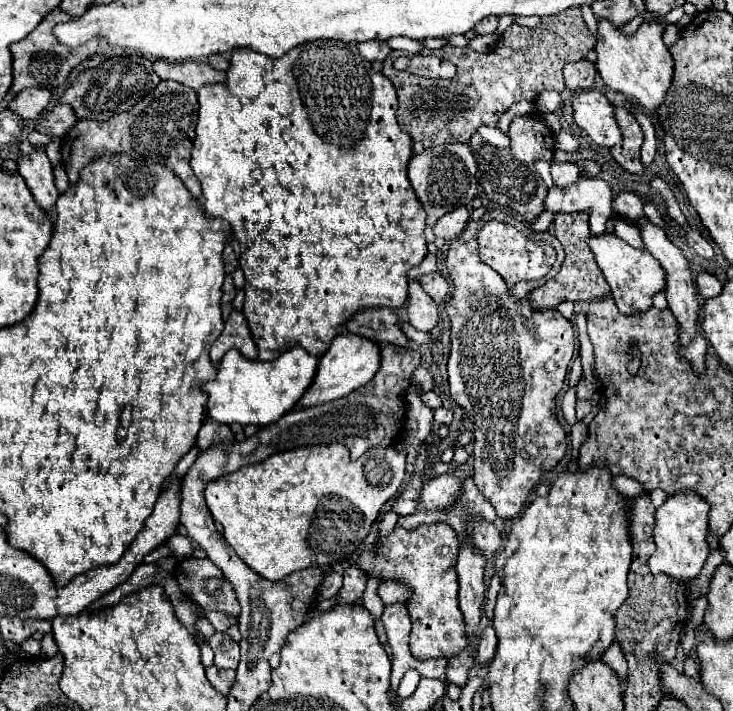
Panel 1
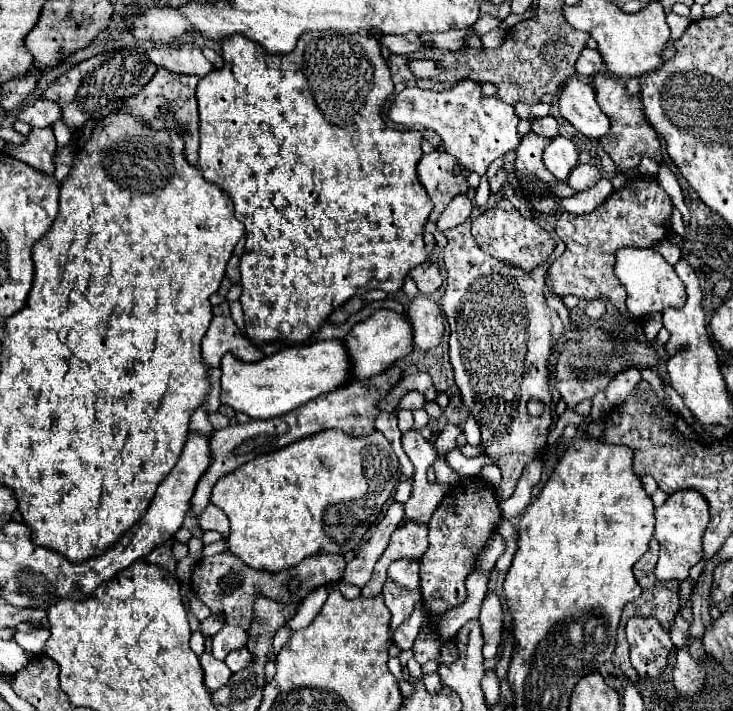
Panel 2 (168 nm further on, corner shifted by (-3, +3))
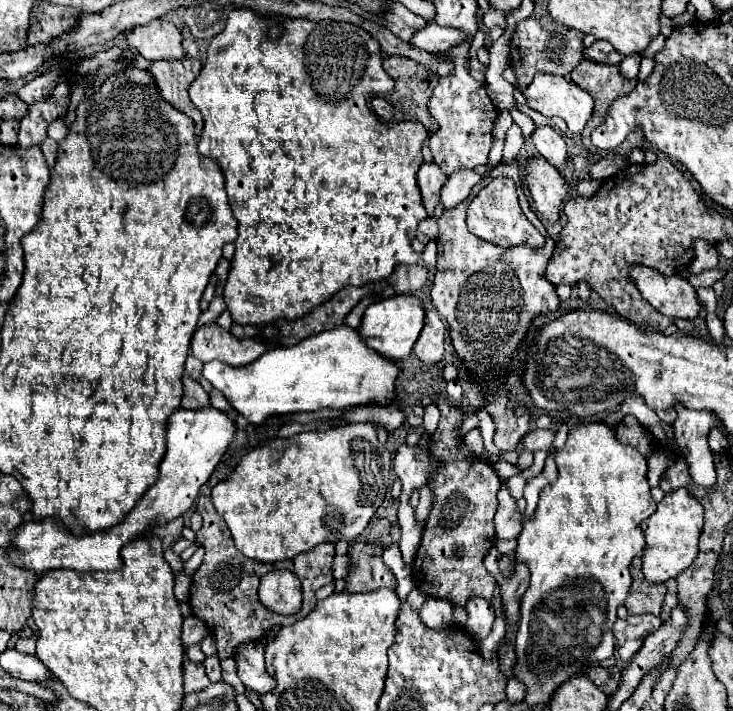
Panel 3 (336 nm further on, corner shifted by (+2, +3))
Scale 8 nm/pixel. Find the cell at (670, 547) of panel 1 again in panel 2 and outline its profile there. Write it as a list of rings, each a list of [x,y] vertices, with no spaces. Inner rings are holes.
[[[677,490],[667,502],[655,508],[655,538],[661,546],[655,576],[659,580],[687,580],[689,570],[703,558],[703,532],[709,522],[707,500],[697,490]]]

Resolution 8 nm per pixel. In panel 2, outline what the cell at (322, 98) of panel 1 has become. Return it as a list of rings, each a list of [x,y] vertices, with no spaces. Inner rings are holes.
[[[335,30],[323,32],[305,32],[295,50],[289,54],[267,54],[267,50],[243,34],[233,34],[233,38],[225,38],[221,44],[223,50],[223,68],[209,72],[209,76],[199,78],[197,84],[197,102],[201,116],[201,148],[199,148],[199,168],[203,176],[209,178],[211,184],[221,186],[235,204],[235,216],[245,224],[245,252],[241,256],[241,306],[245,312],[245,330],[247,336],[255,342],[303,342],[321,324],[327,316],[347,302],[355,294],[365,294],[367,290],[383,290],[397,292],[403,286],[405,276],[417,264],[423,264],[429,254],[425,252],[423,242],[423,224],[427,222],[433,204],[421,186],[415,166],[423,156],[421,140],[423,134],[419,130],[395,130],[383,122],[381,110],[385,100],[393,92],[391,72],[387,62],[381,56],[381,46],[373,34],[365,34],[359,30],[357,34],[345,34]],[[327,118],[345,118],[339,124],[329,122]]]

